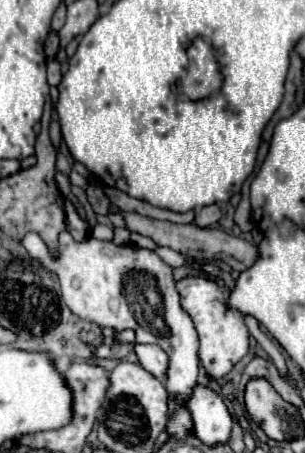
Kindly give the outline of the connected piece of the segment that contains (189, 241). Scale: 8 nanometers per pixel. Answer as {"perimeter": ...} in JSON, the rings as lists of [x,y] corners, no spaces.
{"perimeter":[[[110,205],[110,213],[120,213],[124,217],[124,223],[130,231],[134,233],[140,233],[144,237],[150,237],[156,241],[156,245],[166,245],[186,257],[196,257],[196,259],[206,259],[206,261],[226,261],[232,269],[236,271],[246,271],[254,261],[256,261],[256,255],[258,255],[258,249],[256,245],[240,239],[240,237],[234,237],[234,235],[228,235],[226,231],[222,229],[210,229],[210,227],[198,227],[194,223],[188,223],[188,225],[176,225],[176,223],[166,223],[166,221],[158,221],[158,219],[150,219],[150,217],[144,217],[144,215],[138,215],[138,213],[132,213],[132,211],[120,211],[118,207]]]}

